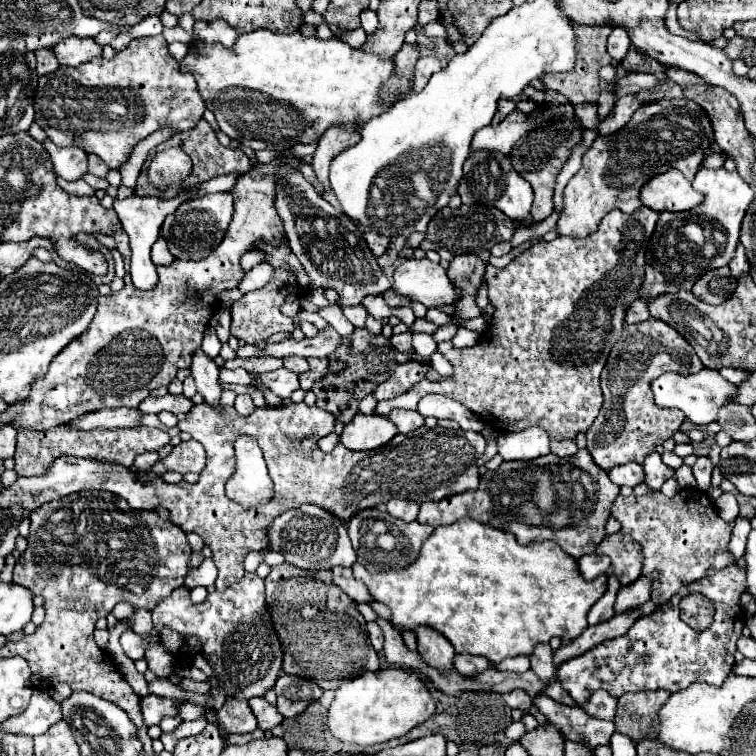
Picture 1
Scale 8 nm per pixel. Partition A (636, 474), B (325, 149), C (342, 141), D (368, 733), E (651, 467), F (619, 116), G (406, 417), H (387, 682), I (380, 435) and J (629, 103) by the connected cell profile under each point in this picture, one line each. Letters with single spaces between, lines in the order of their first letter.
A
B C
D H
E
F J
G
I

